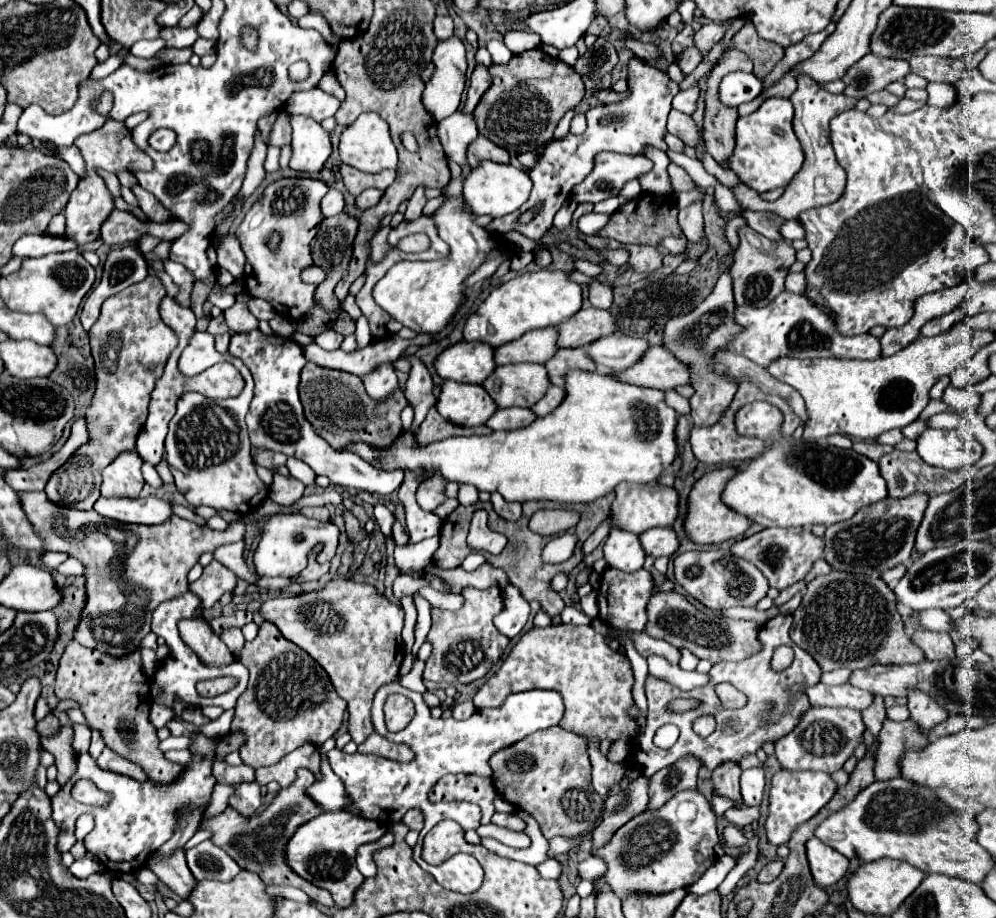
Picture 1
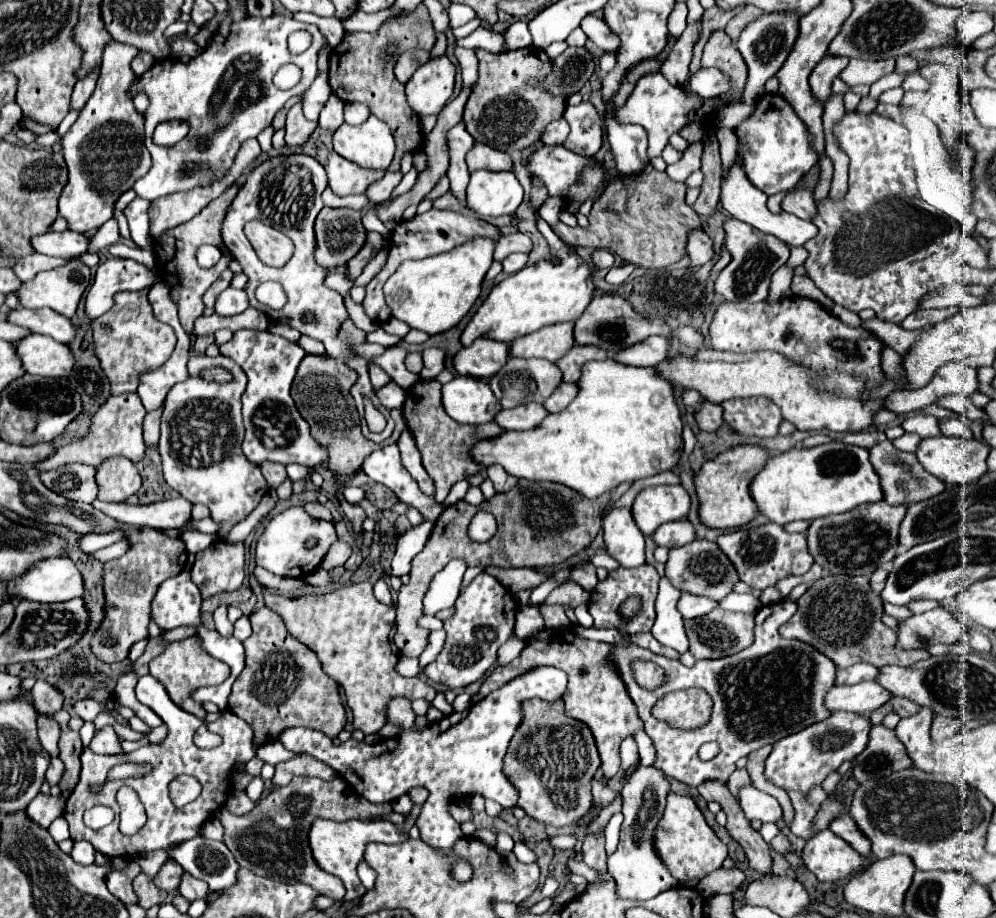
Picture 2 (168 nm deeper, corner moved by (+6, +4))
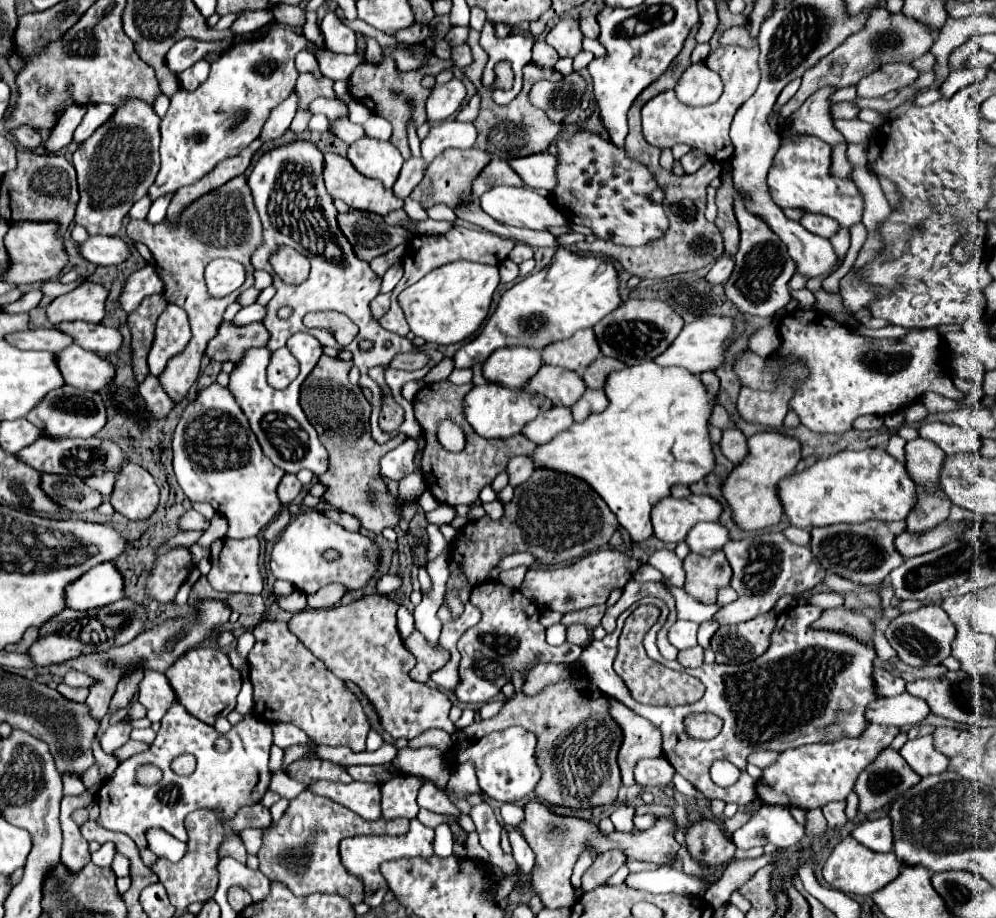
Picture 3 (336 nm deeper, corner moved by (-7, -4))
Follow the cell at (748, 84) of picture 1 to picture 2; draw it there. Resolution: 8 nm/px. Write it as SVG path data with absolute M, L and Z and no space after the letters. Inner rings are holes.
M700 69L698 73L690 75L690 87L700 95L700 97L720 97L730 89L730 79L722 75L722 71L714 69Z

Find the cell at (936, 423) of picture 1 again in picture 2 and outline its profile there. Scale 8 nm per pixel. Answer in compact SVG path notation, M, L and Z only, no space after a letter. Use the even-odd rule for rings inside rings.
M940 419L938 425L940 425L940 431L944 435L956 435L960 439L972 439L972 431L964 425L962 419Z

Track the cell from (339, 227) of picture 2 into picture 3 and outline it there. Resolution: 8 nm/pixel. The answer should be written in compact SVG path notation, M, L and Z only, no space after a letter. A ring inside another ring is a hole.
M351 209L349 213L339 213L337 221L357 257L363 261L371 261L401 243L409 243L413 237L407 229L387 225L381 215L371 211Z

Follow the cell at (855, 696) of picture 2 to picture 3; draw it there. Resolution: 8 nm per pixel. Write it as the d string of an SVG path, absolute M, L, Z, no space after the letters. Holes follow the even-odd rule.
M901 693L895 697L883 697L883 699L869 703L867 707L869 723L895 725L895 727L919 725L929 713L931 709L927 707L927 703L909 693Z

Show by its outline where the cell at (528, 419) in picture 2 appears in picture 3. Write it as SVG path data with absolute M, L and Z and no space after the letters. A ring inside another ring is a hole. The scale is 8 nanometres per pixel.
M553 407L551 411L543 411L537 415L537 419L527 423L523 427L523 435L535 441L537 445L543 445L549 443L561 431L569 429L573 423L573 415L567 407Z

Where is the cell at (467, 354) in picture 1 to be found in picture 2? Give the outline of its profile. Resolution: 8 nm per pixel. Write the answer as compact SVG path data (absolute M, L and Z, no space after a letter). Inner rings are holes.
M476 339L472 345L462 347L452 363L458 375L468 375L474 379L490 379L496 375L508 361L508 343L492 339Z

